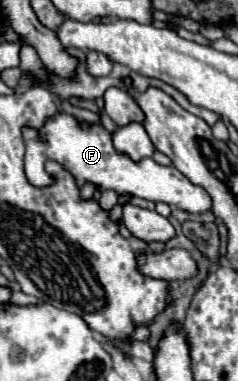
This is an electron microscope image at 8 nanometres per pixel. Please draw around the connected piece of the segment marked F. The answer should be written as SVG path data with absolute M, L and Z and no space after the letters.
M64 111L56 113L54 117L50 117L46 121L46 125L36 131L36 129L24 129L24 141L26 141L26 159L24 159L24 165L26 165L26 177L30 179L32 185L36 187L46 187L52 183L52 177L46 173L44 169L44 161L46 159L54 159L58 161L64 169L68 169L76 183L82 187L86 181L92 181L94 185L98 185L100 189L114 189L118 195L134 195L134 197L144 197L148 201L164 201L172 207L178 207L178 209L184 209L188 213L206 213L210 211L210 197L206 193L206 189L202 189L200 185L194 185L190 181L186 181L186 177L182 177L182 173L178 173L178 169L174 167L162 167L158 165L154 159L142 159L138 163L134 163L130 157L126 155L120 155L114 145L112 145L112 139L110 139L110 133L100 127L100 125L90 125L90 129L82 129L80 127L80 121Z

